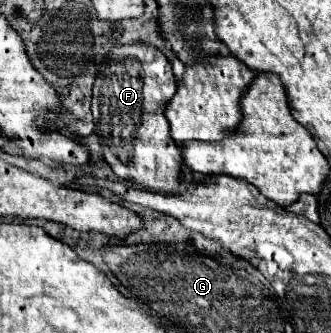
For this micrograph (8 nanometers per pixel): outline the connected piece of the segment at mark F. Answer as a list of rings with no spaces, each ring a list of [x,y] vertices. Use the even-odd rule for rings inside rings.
[[[147,43],[121,45],[105,57],[93,85],[95,135],[103,145],[103,157],[121,179],[133,179],[143,189],[175,193],[181,185],[183,157],[169,137],[165,107],[175,95],[177,85],[169,61],[161,51]]]

